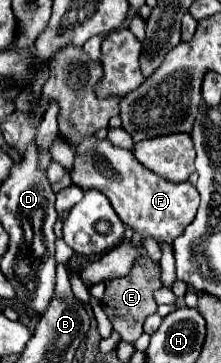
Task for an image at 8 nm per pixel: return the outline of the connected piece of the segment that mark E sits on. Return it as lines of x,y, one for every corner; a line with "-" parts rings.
140,255
138,261
134,261
134,267
130,269
130,273
126,277
118,277
118,279
110,279
106,283
106,291
104,297
100,301
104,313
108,315
112,327
116,333
120,333
122,341
126,343
136,343
136,339
142,335
142,325
144,319
152,313
156,313
156,301
154,301
154,291
162,287
160,281
160,267
146,255

